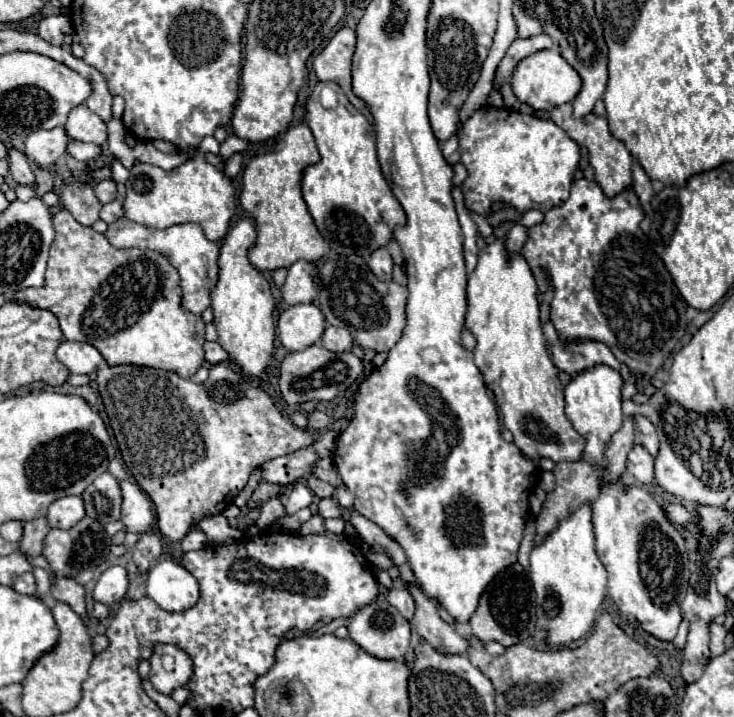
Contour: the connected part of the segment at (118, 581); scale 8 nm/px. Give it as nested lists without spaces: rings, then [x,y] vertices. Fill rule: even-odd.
[[[110,567],[106,569],[94,591],[92,591],[92,599],[94,601],[100,601],[104,605],[114,605],[114,603],[120,603],[124,599],[124,593],[128,589],[128,573],[124,567]]]

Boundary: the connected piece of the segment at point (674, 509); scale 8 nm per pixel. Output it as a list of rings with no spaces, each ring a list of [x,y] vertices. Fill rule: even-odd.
[[[668,503],[668,505],[666,505],[666,513],[668,513],[670,521],[674,521],[674,523],[680,525],[680,527],[684,527],[688,521],[692,521],[692,513],[690,513],[684,505]]]

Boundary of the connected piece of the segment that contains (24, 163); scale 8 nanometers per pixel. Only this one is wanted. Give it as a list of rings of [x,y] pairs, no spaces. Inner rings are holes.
[[[10,147],[8,149],[8,163],[10,163],[10,175],[20,185],[34,185],[34,173],[28,165],[28,157],[24,151]]]

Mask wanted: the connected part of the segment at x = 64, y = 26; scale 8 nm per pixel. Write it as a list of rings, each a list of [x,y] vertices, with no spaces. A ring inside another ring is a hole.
[[[50,15],[38,23],[38,35],[52,45],[62,45],[64,35],[72,31],[72,23],[66,15]]]

